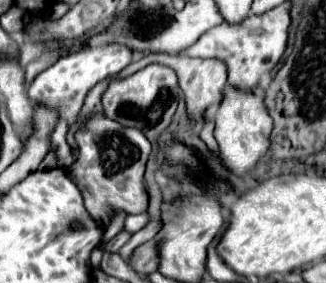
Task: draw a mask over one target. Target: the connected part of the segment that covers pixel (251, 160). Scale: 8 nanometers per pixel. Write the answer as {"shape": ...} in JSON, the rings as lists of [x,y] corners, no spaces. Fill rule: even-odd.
{"shape":[[[228,85],[228,95],[224,95],[224,103],[220,103],[216,115],[214,115],[214,137],[220,147],[220,161],[222,165],[236,177],[244,177],[250,173],[258,161],[268,153],[270,149],[270,131],[272,131],[272,119],[268,117],[268,111],[264,107],[264,101],[260,95],[254,93],[242,93]]]}

